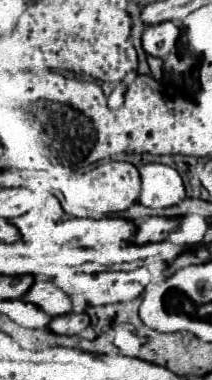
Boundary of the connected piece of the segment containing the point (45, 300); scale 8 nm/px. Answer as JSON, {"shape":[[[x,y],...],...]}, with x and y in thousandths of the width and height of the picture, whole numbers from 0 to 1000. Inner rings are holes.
{"shape":[[[165,742],[99,789],[175,800],[175,811],[193,811],[231,832],[288,832],[335,821],[325,779],[307,779],[250,742]]]}

